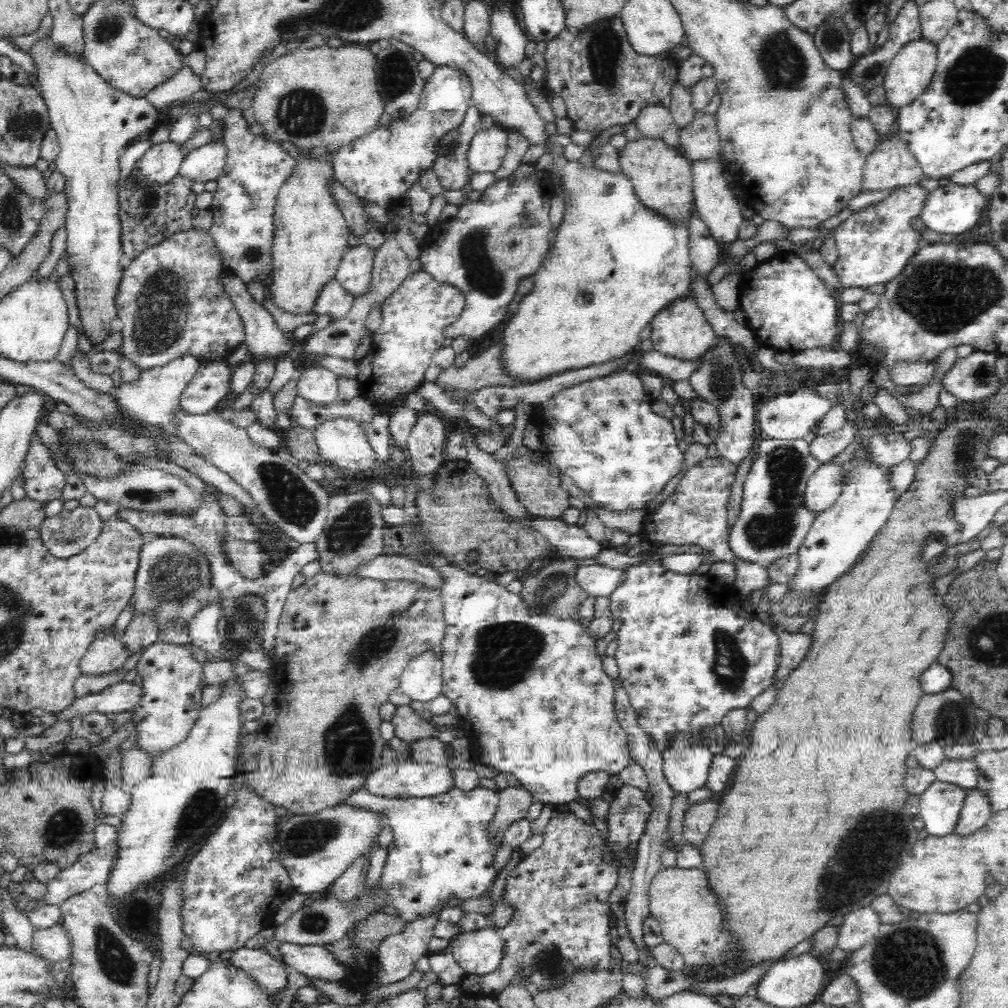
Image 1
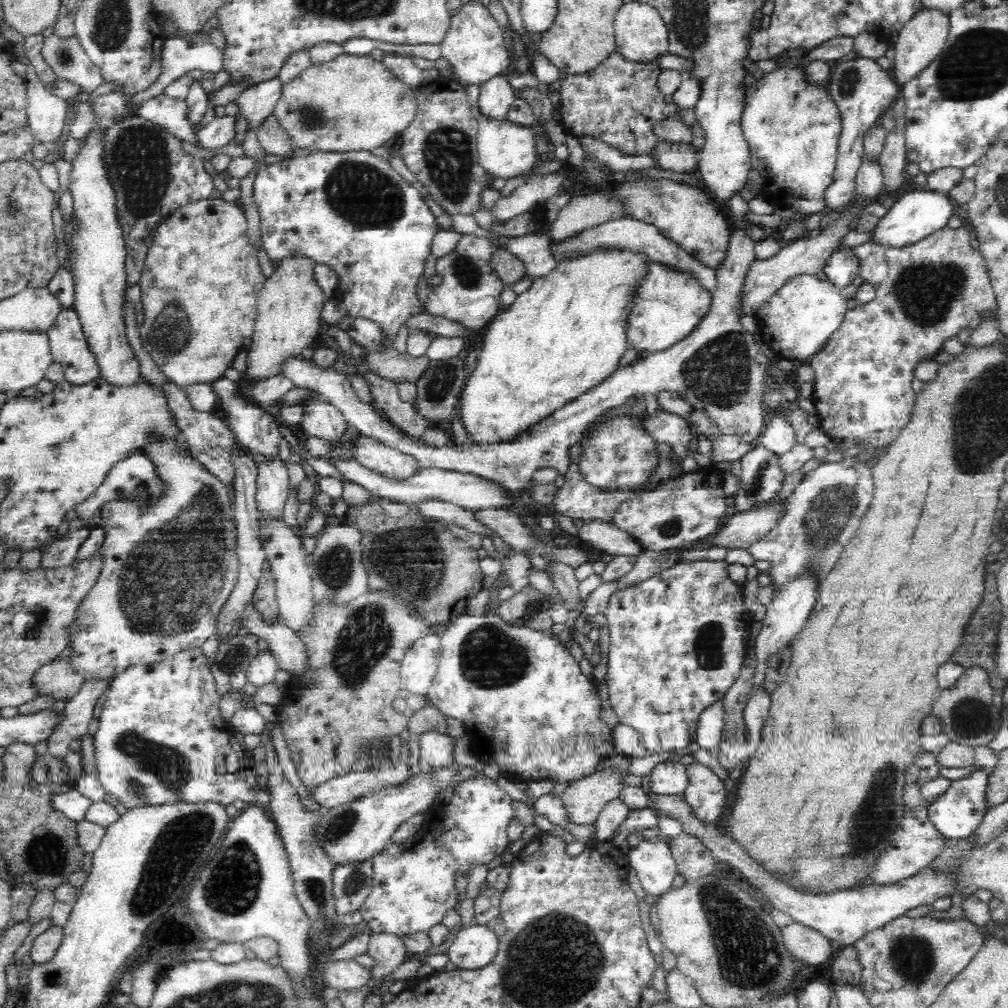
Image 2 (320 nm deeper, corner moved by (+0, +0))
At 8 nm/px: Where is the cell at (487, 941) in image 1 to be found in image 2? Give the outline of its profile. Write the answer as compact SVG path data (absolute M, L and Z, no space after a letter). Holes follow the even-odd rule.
M468 924L462 927L452 940L447 956L456 969L476 970L494 961L501 934L486 926Z

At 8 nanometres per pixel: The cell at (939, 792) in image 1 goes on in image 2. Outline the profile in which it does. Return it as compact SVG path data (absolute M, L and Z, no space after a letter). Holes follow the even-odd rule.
M983 769L974 772L968 778L951 781L948 788L927 806L929 821L944 838L968 838L968 835L972 835L978 828L987 811L985 807L985 792L988 774L989 771Z

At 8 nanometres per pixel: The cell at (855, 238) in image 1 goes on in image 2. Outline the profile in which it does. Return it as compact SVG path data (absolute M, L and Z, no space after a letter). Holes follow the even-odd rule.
M846 246L842 250L833 252L823 272L826 274L826 280L838 288L852 284L852 280L860 275L860 259L854 253L854 247Z

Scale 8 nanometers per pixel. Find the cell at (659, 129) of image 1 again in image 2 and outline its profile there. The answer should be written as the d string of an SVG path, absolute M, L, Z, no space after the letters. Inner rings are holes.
M658 140L648 155L664 170L688 173L697 168L696 151L691 145Z

